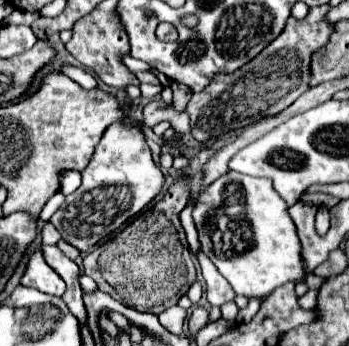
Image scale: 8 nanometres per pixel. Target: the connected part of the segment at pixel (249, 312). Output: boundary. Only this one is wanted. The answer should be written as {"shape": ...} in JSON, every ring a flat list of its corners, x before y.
{"shape":[[249,299,249,305,247,305,245,309,239,311,239,315,237,315,237,323,247,323,247,321,251,321,251,319,255,317,255,313,259,311,259,305,261,305,259,299]]}

